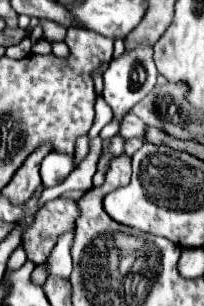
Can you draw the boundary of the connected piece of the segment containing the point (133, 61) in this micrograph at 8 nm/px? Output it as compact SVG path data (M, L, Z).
M138 46L136 50L124 52L120 58L110 62L108 70L104 72L102 96L104 96L106 104L112 108L112 112L114 112L114 120L108 126L104 126L102 132L100 132L100 136L104 140L118 134L118 130L120 130L120 116L126 116L154 88L156 78L158 78L158 70L156 70L154 60L152 60L152 48L148 48L148 46Z

